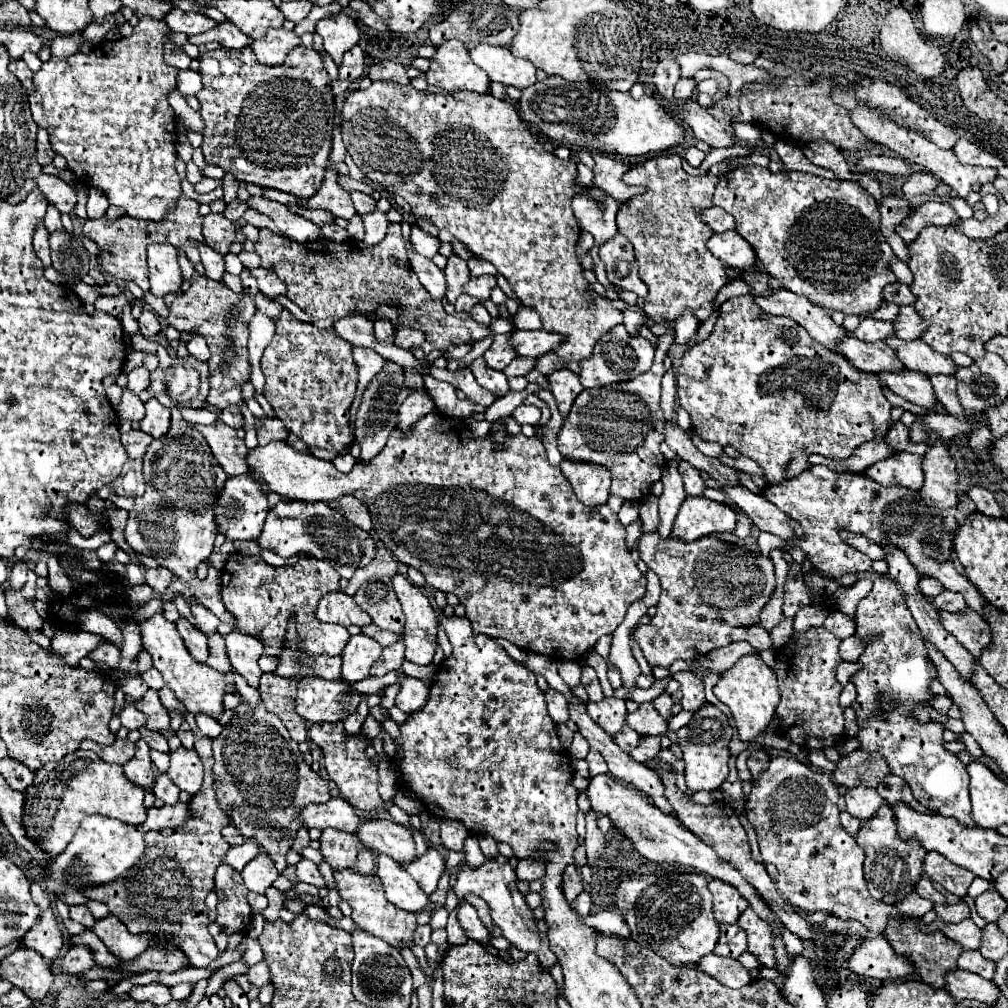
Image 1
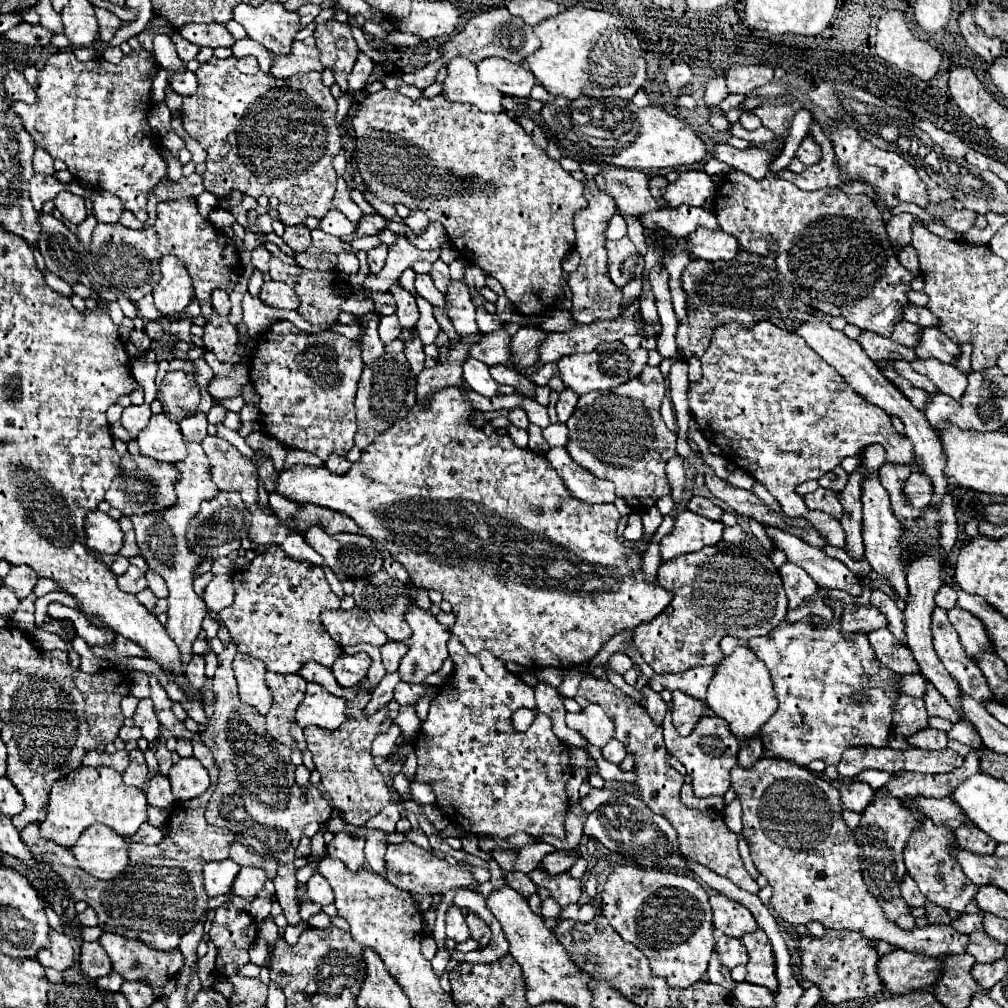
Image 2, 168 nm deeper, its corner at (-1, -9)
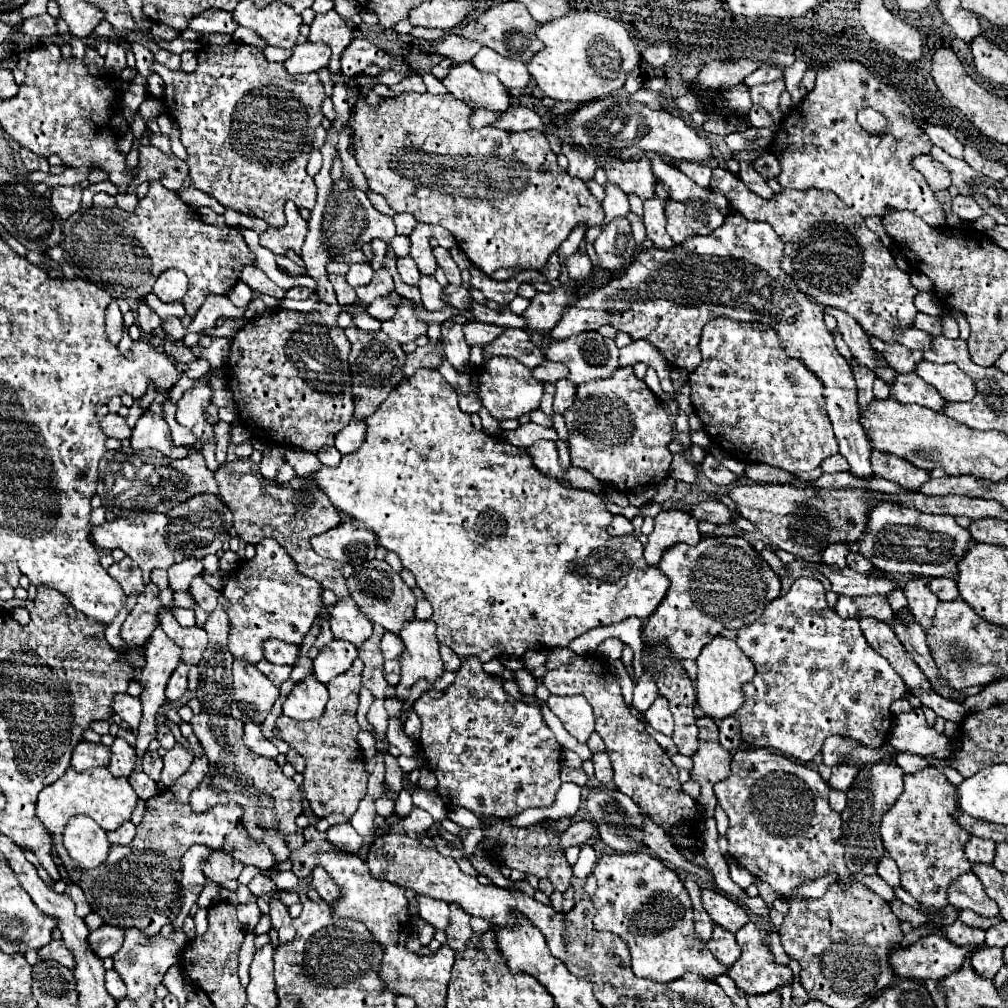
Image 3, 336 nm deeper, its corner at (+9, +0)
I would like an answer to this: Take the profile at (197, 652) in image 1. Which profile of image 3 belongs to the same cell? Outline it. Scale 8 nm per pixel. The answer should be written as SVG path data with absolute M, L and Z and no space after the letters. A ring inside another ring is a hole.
M180 661L176 671L172 673L168 685L166 685L166 699L170 703L178 701L184 695L184 691L186 691L186 683L188 683L188 665L184 661Z

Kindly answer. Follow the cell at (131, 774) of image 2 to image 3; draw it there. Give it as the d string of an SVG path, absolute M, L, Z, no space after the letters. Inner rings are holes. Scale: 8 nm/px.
M116 737L110 749L112 749L112 759L108 771L114 777L122 777L122 775L128 777L136 769L136 751L122 737Z

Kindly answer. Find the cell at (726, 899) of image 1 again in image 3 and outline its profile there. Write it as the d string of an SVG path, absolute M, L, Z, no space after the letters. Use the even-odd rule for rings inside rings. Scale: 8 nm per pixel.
M702 889L702 903L712 921L732 933L736 933L740 927L748 923L746 911L738 903L730 901L728 897L714 889Z

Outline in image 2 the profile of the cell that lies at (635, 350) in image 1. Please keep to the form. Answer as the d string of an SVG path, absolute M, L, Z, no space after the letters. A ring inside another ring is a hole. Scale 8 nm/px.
M604 342L588 354L570 354L570 356L560 358L558 370L560 370L560 376L566 384L566 388L570 388L578 394L588 394L594 390L606 390L606 388L620 386L620 384L640 376L642 368L646 366L646 360L648 360L648 350L644 350L644 348L628 350L622 342L608 342L608 344Z

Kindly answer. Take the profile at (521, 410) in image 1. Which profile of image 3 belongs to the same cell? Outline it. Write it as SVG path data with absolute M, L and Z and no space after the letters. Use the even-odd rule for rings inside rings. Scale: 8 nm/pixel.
M494 357L484 361L480 369L480 389L478 397L482 399L482 405L488 409L492 417L498 421L502 419L518 419L532 409L538 409L540 397L544 393L544 387L540 381L532 377L532 371L526 369L522 363L514 361L514 357Z

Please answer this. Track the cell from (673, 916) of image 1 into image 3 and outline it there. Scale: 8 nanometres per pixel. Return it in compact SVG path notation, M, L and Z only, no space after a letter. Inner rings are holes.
M648 853L602 855L592 873L598 879L598 889L592 897L596 907L594 929L610 931L626 941L636 977L670 983L684 973L712 979L730 969L718 963L707 946L698 941L694 933L694 909L686 887L676 871L666 867L664 861Z

